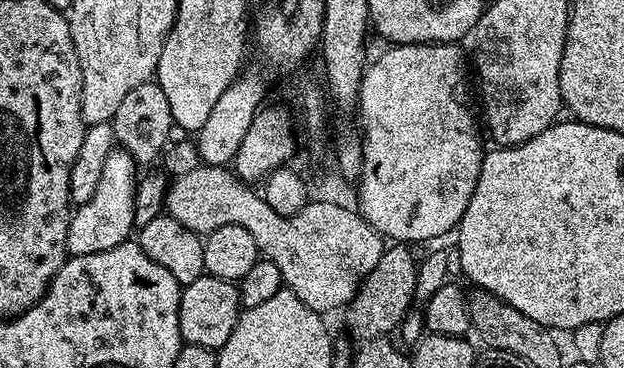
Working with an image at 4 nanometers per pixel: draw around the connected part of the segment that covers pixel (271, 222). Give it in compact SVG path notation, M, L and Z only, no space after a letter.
M202 163L187 175L172 178L165 196L164 212L198 235L219 231L219 227L243 227L243 231L248 231L251 239L255 239L260 256L279 267L284 288L291 290L307 307L320 315L328 315L332 309L344 310L357 293L361 281L374 270L376 263L384 255L387 248L386 238L373 230L362 219L360 212L349 213L349 205L313 199L303 207L303 211L284 217L271 208L265 202L264 196L258 190L256 193L253 188L252 184L240 181L232 168Z

